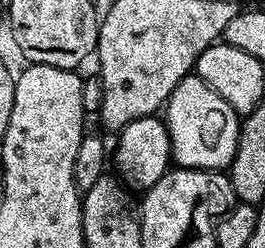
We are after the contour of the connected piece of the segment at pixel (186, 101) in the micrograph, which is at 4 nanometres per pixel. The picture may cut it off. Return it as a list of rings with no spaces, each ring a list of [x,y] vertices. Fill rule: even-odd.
[[[188,75],[178,83],[163,106],[163,120],[169,129],[172,160],[180,168],[221,171],[233,164],[241,134],[239,114],[233,110],[231,103],[215,95],[201,77]]]

